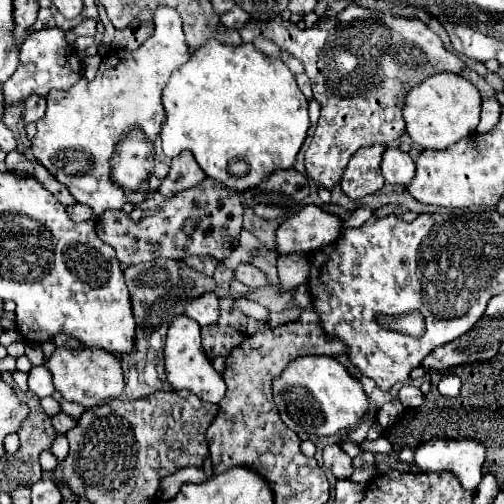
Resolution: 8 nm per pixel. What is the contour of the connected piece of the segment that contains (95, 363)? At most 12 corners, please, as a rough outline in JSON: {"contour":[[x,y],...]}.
{"contour":[[57,347],[45,367],[67,401],[97,407],[125,387],[99,347]]}

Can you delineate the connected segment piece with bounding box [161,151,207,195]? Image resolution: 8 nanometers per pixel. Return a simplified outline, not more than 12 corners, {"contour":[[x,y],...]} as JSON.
{"contour":[[193,153],[173,159],[161,195],[195,187],[207,175]]}

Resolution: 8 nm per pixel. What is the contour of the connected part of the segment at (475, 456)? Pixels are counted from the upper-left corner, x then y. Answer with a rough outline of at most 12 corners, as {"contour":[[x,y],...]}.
{"contour":[[429,439],[415,449],[423,472],[451,471],[477,489],[485,447],[475,439]]}

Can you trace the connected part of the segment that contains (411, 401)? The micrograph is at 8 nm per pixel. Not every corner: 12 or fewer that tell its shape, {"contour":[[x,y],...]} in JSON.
{"contour":[[403,385],[399,401],[403,407],[419,407],[423,393],[419,387]]}

